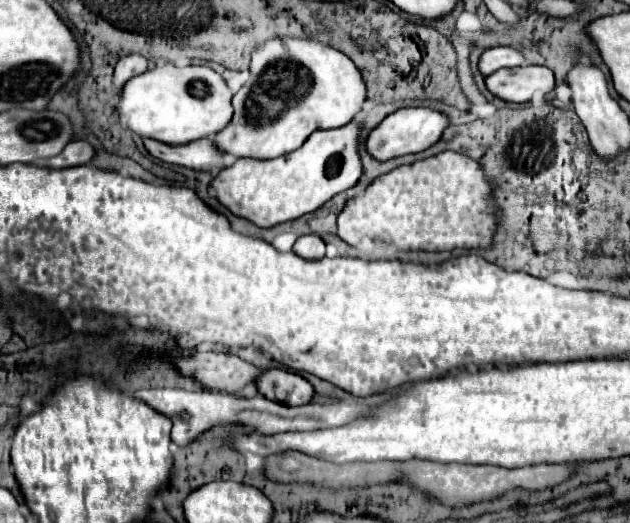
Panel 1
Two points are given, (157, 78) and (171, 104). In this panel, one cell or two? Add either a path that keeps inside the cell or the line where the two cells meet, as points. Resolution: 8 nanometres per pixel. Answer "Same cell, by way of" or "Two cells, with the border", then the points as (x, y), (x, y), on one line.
Same cell, by way of (165, 91)

